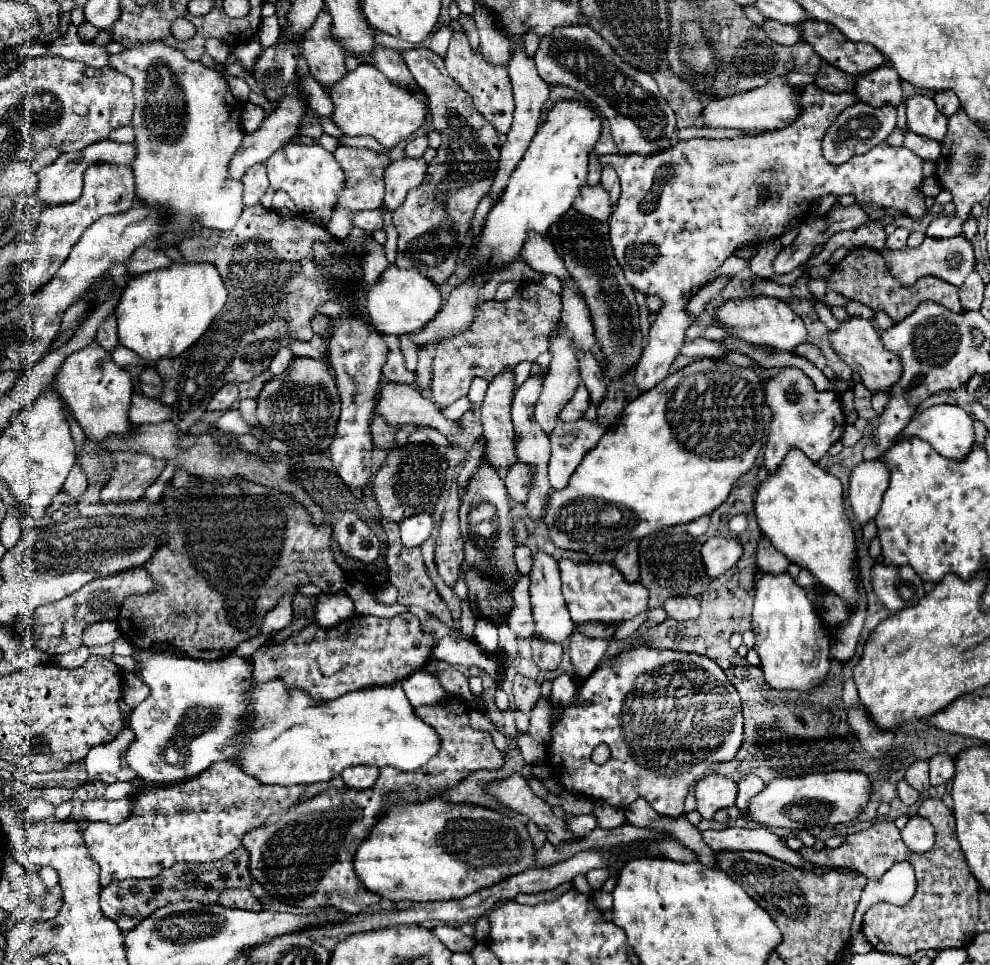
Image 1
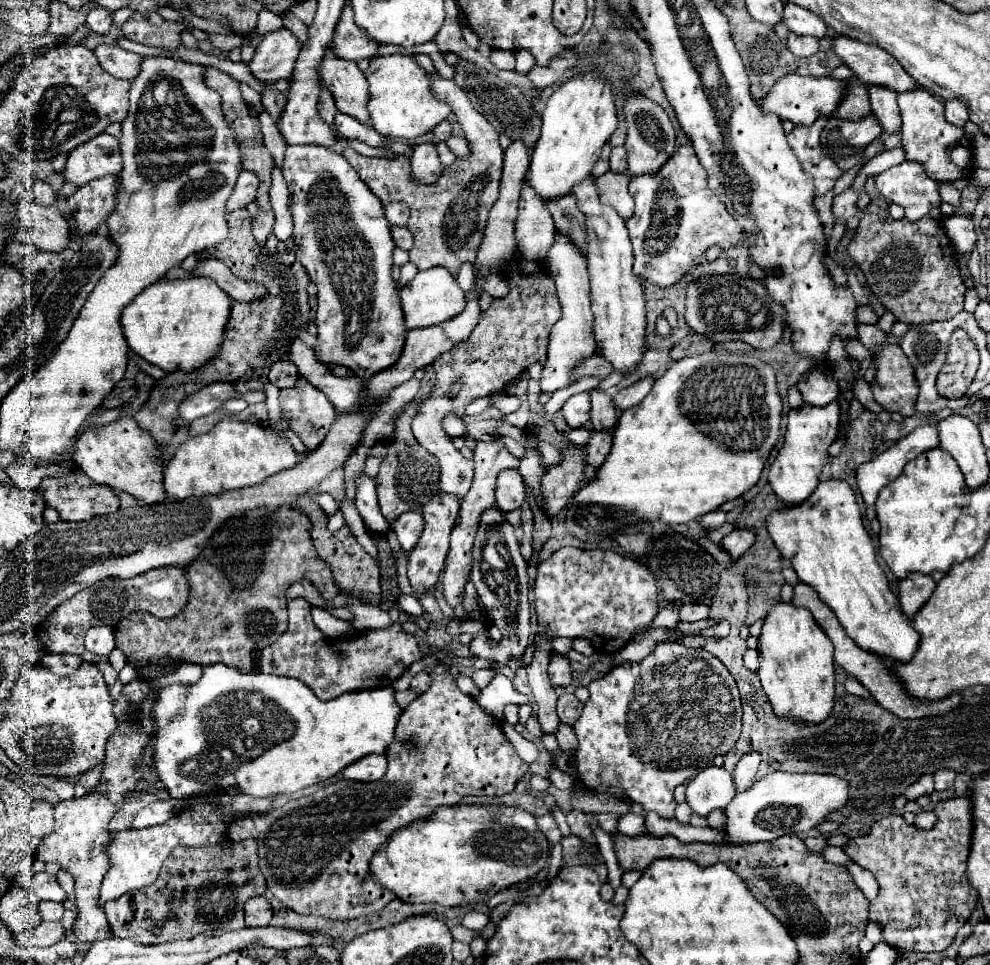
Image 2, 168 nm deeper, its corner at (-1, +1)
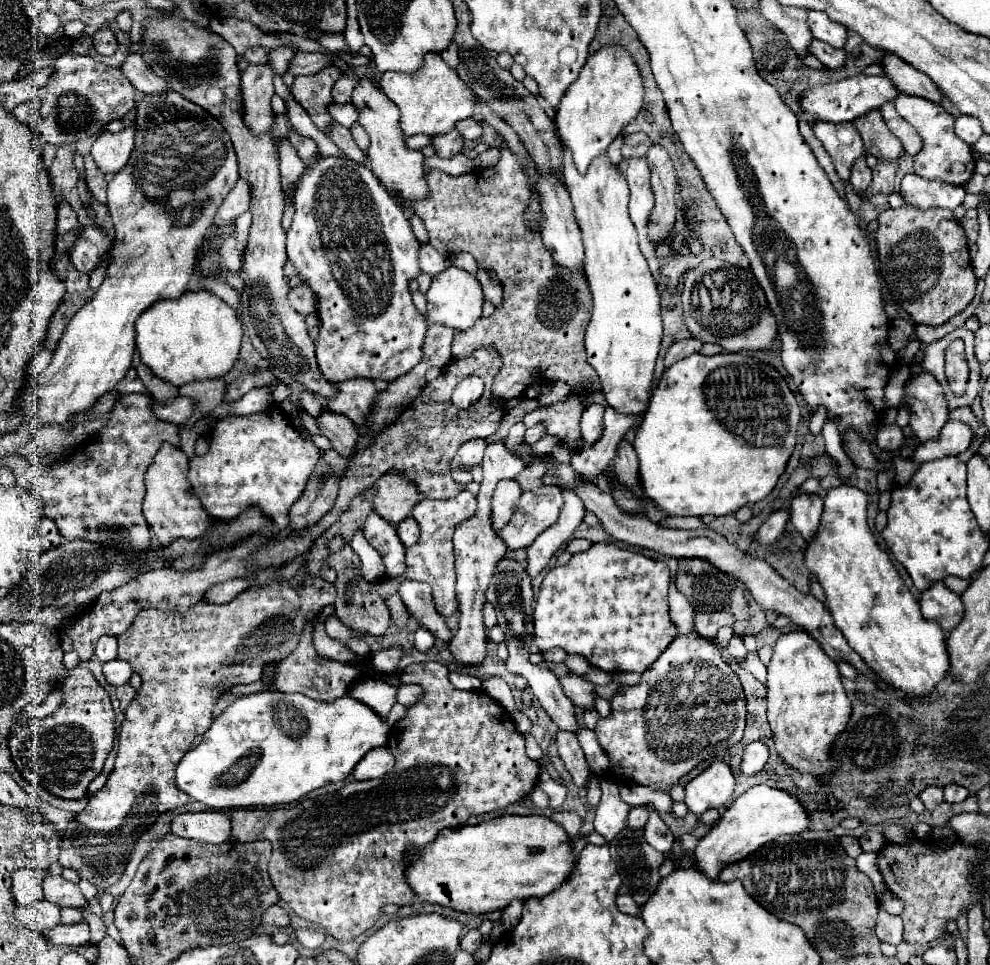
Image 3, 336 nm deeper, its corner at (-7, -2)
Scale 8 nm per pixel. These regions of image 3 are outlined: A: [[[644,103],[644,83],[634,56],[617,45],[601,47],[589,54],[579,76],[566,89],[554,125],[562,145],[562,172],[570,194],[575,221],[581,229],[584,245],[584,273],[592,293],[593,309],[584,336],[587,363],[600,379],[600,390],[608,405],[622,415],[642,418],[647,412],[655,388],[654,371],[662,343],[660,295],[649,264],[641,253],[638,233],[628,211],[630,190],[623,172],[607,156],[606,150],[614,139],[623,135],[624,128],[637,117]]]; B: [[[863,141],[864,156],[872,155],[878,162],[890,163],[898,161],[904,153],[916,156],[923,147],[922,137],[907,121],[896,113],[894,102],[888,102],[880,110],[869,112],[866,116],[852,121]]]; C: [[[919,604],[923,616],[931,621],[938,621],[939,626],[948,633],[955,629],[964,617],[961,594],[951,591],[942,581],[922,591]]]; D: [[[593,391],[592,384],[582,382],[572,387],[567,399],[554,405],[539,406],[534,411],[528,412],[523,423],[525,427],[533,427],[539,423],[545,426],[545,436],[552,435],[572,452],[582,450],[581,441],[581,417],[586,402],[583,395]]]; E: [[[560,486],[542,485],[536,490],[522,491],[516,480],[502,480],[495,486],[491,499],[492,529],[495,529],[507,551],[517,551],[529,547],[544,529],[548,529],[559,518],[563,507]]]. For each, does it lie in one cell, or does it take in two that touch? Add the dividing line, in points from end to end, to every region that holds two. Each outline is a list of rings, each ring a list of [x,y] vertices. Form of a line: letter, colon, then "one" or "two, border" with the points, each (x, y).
A: two, border (562, 148), (565, 147), (570, 152), (575, 167), (582, 173), (600, 152), (605, 152)
B: two, border (880, 110), (879, 112), (884, 123), (898, 138), (906, 152)
C: one
D: one
E: two, border (522, 491), (510, 519), (500, 529), (495, 531)

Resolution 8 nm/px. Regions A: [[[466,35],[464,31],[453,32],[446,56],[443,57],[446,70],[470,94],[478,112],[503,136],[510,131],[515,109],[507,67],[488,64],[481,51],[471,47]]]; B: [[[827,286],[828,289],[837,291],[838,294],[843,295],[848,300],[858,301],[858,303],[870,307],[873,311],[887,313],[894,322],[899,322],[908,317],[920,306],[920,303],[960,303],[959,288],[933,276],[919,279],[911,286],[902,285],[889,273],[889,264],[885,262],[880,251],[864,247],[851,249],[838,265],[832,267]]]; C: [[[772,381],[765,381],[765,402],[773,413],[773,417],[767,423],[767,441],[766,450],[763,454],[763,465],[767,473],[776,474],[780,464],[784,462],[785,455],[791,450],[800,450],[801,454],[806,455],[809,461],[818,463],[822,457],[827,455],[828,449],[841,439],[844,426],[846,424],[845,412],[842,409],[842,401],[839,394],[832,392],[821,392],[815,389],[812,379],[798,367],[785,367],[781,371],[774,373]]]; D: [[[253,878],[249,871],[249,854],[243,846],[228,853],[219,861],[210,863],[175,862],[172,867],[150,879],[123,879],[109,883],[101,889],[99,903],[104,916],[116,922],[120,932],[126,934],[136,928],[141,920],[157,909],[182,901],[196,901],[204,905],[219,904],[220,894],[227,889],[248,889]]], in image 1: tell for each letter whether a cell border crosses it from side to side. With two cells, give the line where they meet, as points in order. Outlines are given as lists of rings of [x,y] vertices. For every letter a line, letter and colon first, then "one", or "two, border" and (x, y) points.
A: one
B: one
C: one
D: one

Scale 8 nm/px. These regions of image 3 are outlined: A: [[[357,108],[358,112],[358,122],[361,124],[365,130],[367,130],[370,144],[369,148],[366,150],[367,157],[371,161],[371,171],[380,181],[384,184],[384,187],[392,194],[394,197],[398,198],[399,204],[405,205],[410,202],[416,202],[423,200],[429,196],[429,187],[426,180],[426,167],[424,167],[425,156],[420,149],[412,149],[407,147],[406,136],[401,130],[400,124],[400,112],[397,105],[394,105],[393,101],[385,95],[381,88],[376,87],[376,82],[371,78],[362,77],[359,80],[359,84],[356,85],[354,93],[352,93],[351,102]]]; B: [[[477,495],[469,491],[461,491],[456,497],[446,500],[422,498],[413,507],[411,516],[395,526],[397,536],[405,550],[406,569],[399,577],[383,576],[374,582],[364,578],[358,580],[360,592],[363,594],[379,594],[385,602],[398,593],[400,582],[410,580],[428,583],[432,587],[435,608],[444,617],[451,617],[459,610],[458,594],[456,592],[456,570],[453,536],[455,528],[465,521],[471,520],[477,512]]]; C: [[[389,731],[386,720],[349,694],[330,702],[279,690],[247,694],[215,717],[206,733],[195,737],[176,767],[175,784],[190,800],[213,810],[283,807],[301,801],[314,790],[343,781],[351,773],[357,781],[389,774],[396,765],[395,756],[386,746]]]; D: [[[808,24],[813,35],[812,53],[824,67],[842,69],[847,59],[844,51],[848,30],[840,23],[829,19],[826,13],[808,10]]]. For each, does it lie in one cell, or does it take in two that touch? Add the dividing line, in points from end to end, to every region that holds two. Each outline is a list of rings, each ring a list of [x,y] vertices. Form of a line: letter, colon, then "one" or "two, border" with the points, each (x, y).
A: one
B: two, border (412, 515), (419, 528), (419, 535), (412, 544), (406, 547)
C: two, border (385, 746), (373, 748), (354, 767), (352, 772)
D: two, border (813, 38), (823, 40), (836, 48), (843, 49)

